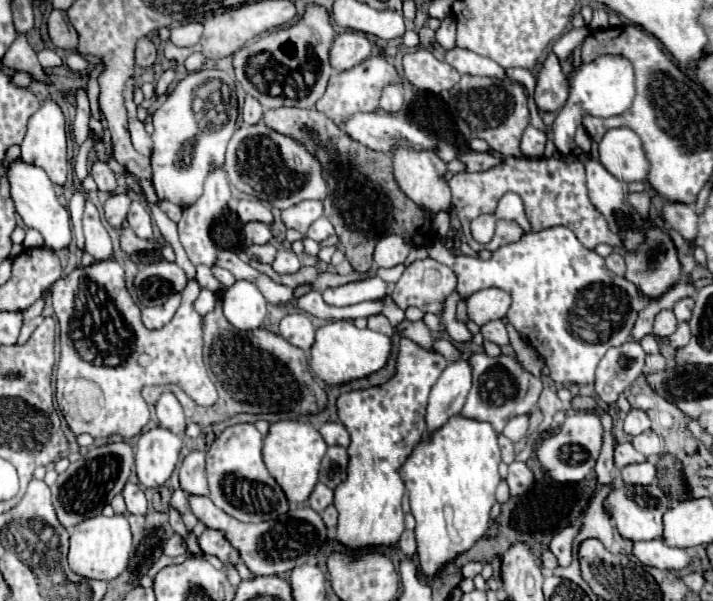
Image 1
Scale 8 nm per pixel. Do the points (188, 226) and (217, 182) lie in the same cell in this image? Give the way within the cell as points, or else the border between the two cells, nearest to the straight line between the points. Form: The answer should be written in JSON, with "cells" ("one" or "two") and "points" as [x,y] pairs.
{"cells":"one","points":[[196,225],[211,189]]}

